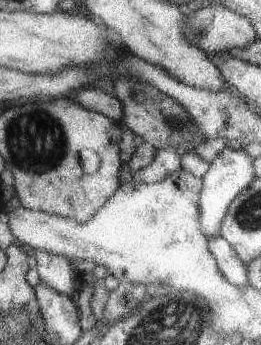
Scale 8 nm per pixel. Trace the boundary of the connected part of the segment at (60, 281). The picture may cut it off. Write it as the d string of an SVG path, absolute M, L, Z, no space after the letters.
M44 250L33 251L34 256L39 261L38 271L41 281L48 283L50 287L54 287L60 293L72 295L74 293L74 279L76 273L72 267L72 260L66 256L52 254Z

